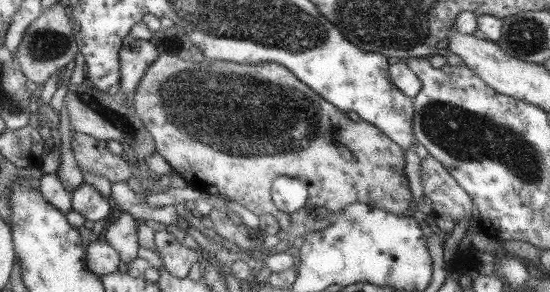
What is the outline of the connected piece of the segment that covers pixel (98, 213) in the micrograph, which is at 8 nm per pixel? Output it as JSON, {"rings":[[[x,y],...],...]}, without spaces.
{"rings":[[[83,182],[72,192],[72,210],[84,215],[90,221],[109,219],[110,203],[94,186]]]}

